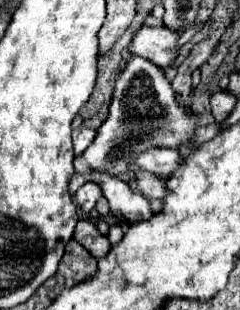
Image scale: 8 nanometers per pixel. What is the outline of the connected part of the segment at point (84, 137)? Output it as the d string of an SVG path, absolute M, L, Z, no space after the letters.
M84 126L72 132L72 142L74 142L74 152L76 152L76 156L82 154L82 152L92 144L94 136L96 136L96 130L84 128Z

